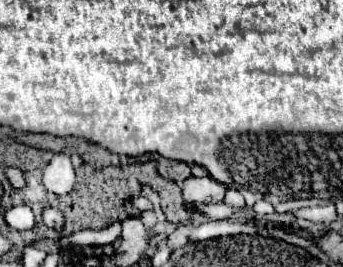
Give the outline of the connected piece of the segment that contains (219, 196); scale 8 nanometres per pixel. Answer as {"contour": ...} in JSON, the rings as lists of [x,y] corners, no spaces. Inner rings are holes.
{"contour":[[[190,177],[184,181],[184,199],[190,203],[222,203],[226,187],[212,177]]]}

